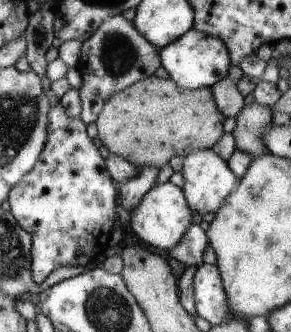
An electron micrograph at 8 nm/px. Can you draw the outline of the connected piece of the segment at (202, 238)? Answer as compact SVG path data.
M194 225L189 228L187 236L175 248L166 250L169 256L179 260L185 266L199 266L204 258L203 253L209 247L205 225Z

